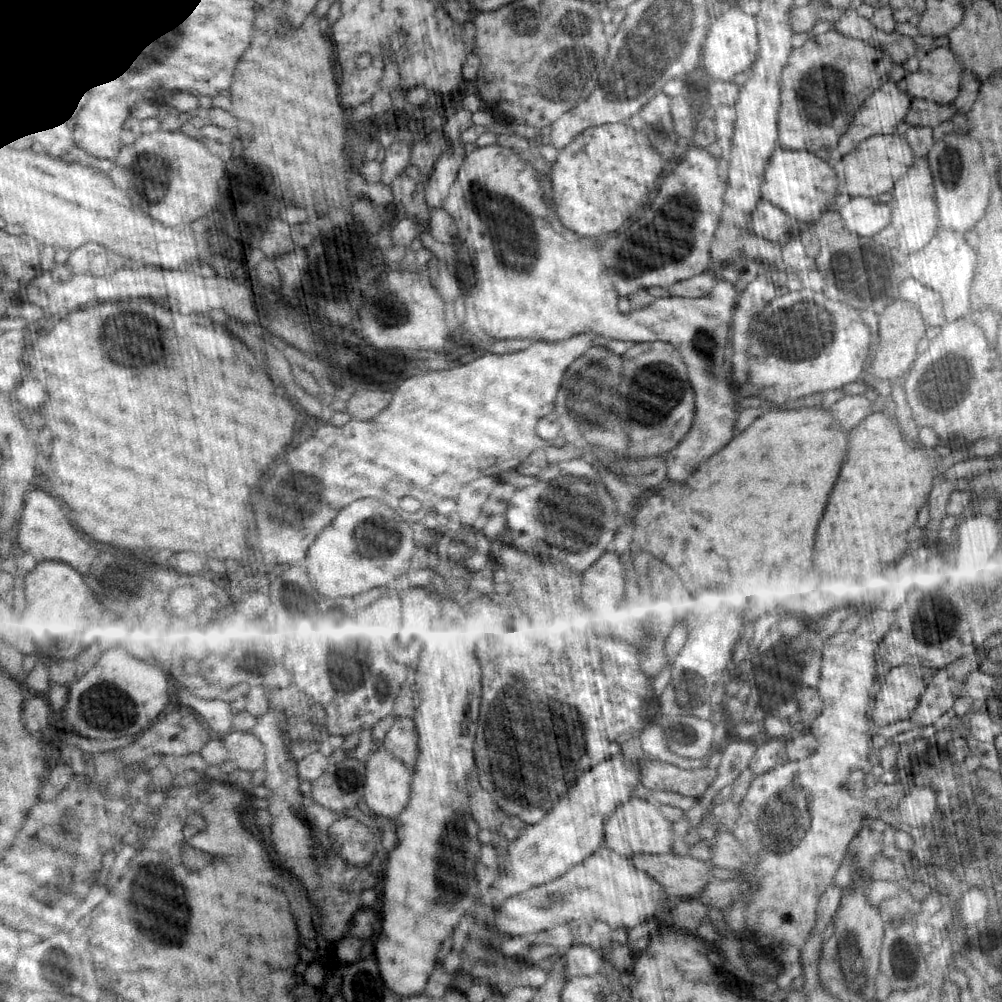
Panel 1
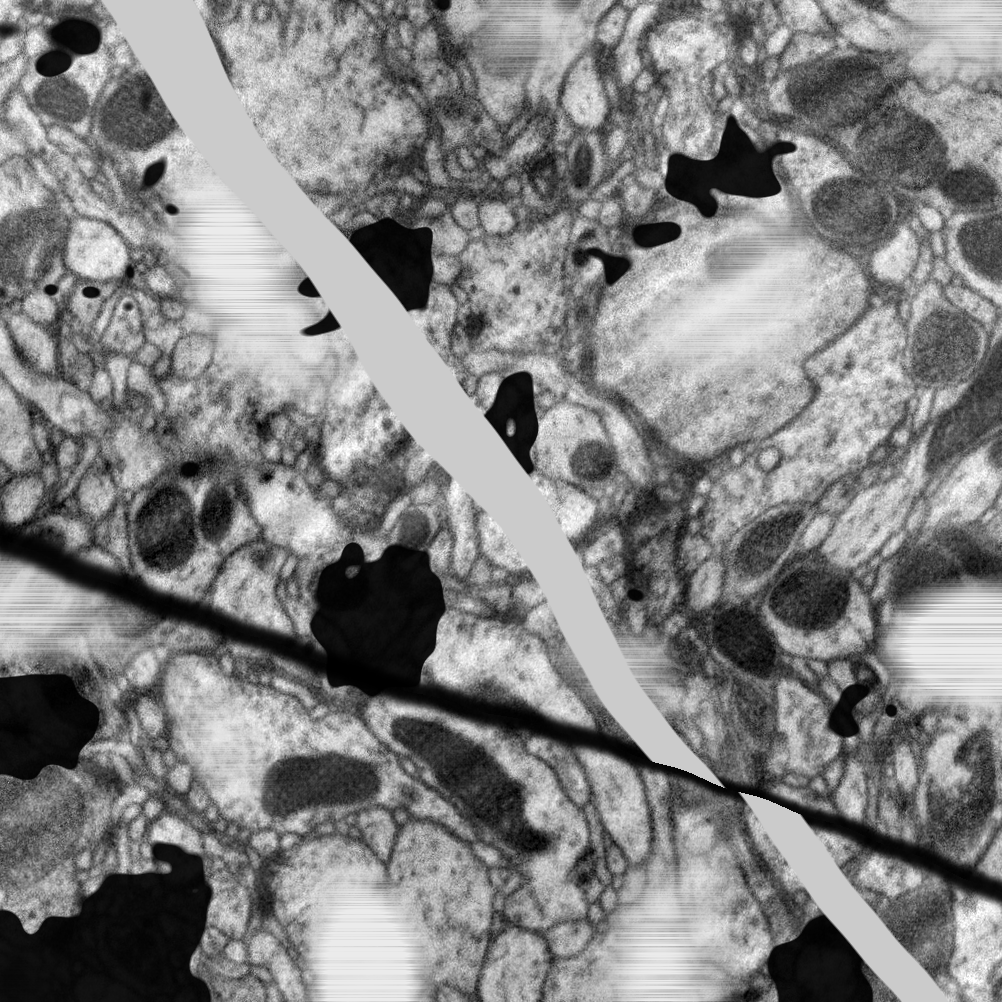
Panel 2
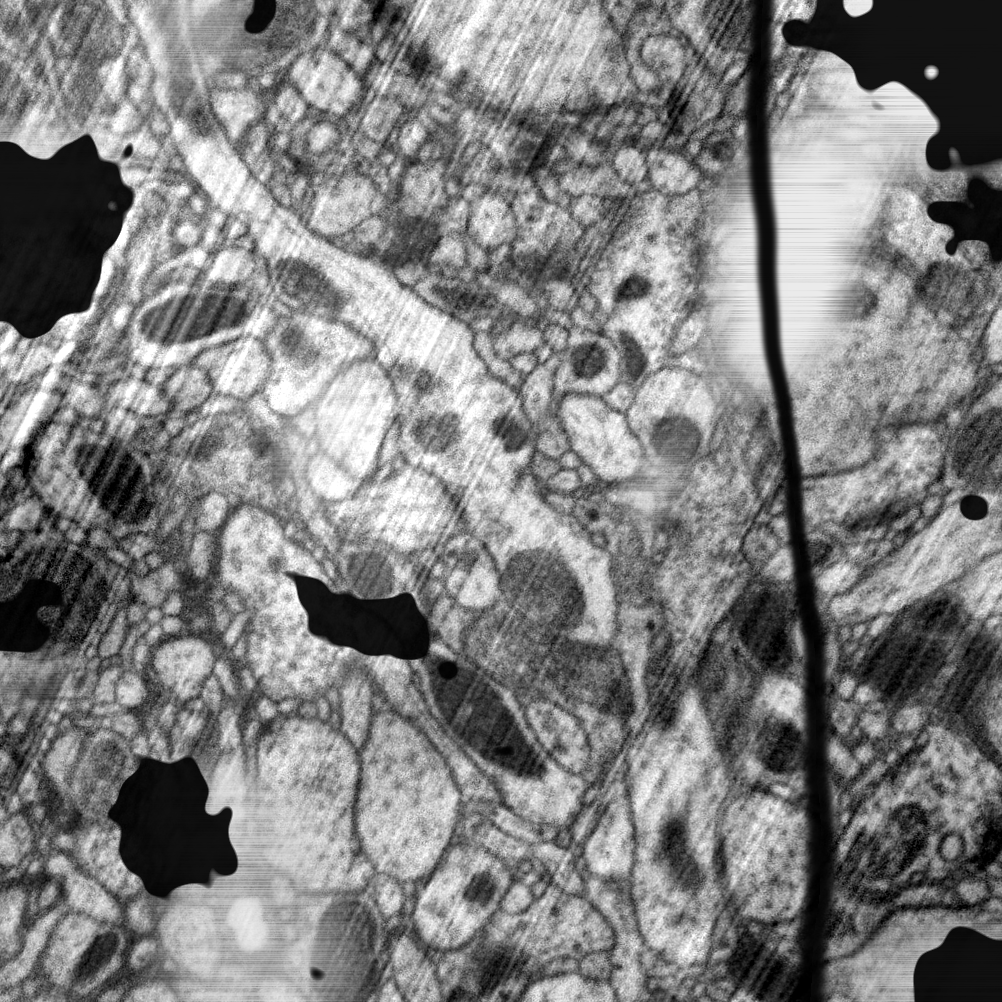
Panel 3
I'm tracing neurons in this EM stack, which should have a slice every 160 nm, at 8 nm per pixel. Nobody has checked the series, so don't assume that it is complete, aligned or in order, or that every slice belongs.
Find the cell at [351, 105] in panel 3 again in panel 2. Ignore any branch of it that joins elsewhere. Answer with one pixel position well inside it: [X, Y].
[95, 252]

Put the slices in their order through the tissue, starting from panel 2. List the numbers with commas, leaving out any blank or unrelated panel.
2, 3, 1

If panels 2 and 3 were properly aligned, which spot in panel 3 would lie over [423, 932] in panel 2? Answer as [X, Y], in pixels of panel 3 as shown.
[374, 841]

